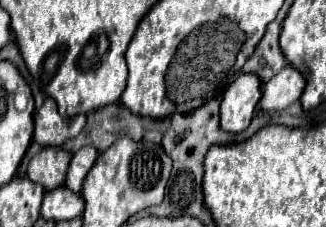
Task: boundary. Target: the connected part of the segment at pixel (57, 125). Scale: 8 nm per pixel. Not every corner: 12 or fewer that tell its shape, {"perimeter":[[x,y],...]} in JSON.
{"perimeter":[[46,98],[34,114],[34,140],[62,146],[82,130],[70,130],[74,118],[58,114]]}

